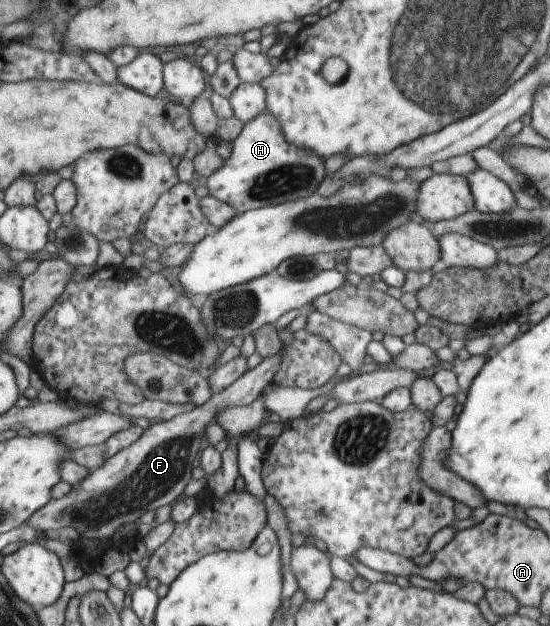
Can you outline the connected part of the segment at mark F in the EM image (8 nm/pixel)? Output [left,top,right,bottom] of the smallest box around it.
[27,348,283,546]

